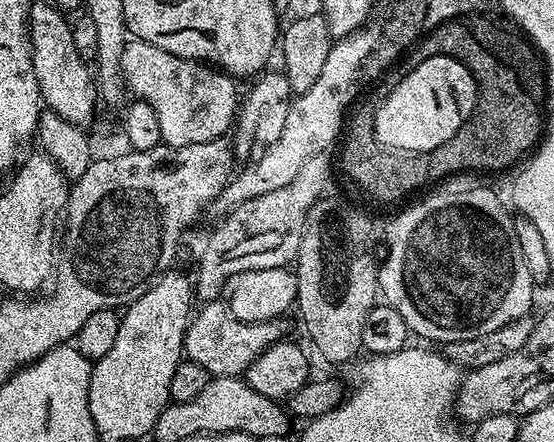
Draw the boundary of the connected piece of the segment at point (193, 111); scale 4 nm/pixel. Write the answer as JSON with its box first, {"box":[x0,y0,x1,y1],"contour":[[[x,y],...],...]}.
{"box":[121,38,239,147],"contour":[[[130,38],[125,44],[121,72],[128,94],[147,101],[147,105],[151,105],[151,109],[155,109],[155,113],[158,114],[162,144],[170,147],[203,145],[207,141],[215,141],[230,134],[239,110],[239,95],[237,99],[234,76],[196,59],[175,57],[147,41],[135,38]]]}

